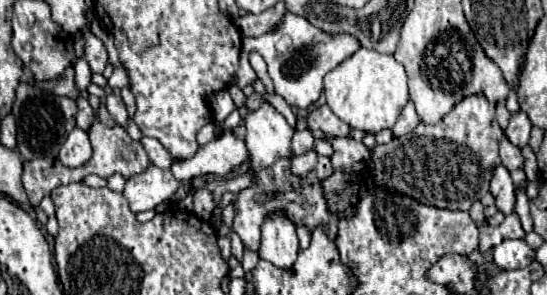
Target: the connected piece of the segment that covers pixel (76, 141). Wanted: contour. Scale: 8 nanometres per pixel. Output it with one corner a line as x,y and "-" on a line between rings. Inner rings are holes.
73,128
71,134
67,136
65,144
59,150
59,162
69,168
83,166
91,158
91,144
89,144
89,134
85,130

